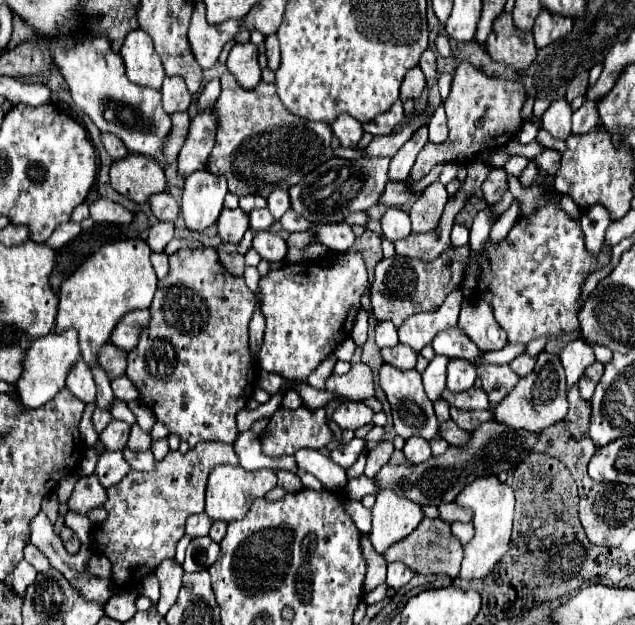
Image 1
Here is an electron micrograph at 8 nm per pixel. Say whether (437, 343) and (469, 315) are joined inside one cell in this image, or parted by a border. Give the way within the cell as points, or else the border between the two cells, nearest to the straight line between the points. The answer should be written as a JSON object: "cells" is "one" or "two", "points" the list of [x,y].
{"cells":"two","points":[[457,325],[485,353]]}

